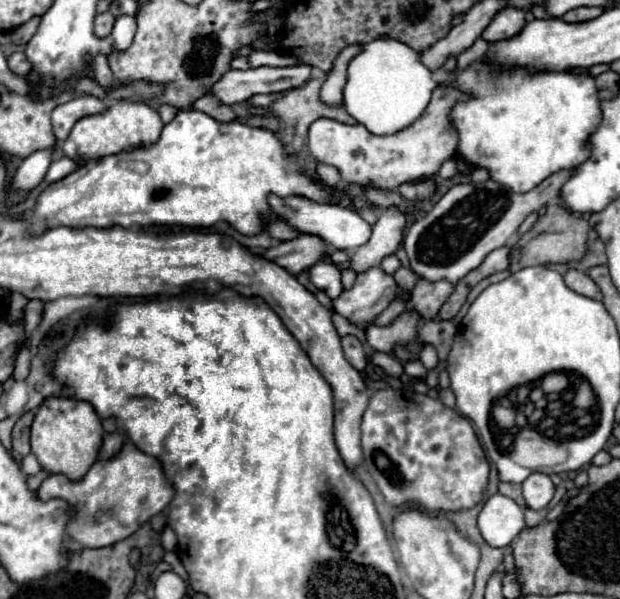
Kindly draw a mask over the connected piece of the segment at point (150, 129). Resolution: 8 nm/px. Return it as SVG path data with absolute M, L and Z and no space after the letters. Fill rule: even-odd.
M122 99L104 109L102 113L82 117L74 129L70 131L68 139L62 143L64 155L78 159L94 159L94 157L104 157L104 155L114 155L118 151L126 151L126 147L134 147L138 143L154 143L162 131L164 123L154 107L150 107L144 101L130 101Z

